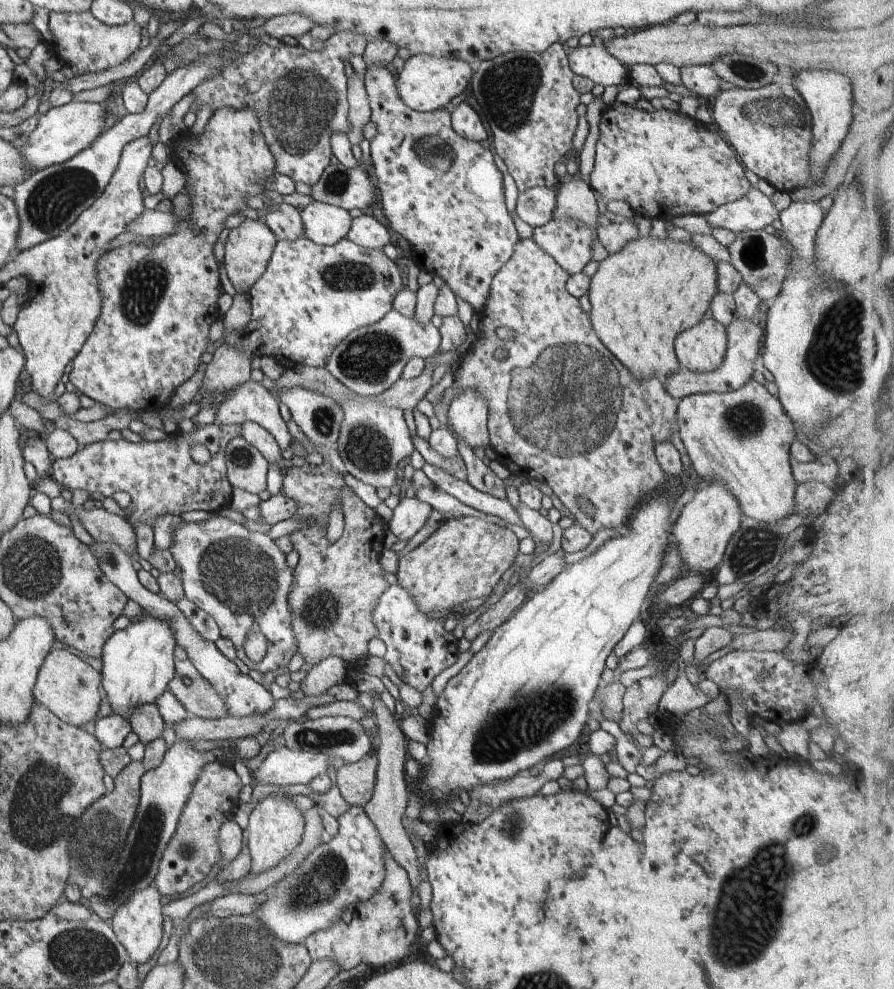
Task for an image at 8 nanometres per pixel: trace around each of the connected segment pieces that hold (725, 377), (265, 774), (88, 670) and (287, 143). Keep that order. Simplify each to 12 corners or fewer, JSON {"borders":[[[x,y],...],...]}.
{"borders":[[[752,319],[727,326],[724,362],[709,373],[681,370],[664,388],[678,402],[738,391],[753,380],[765,330]],[[280,747],[258,768],[255,784],[308,785],[327,774],[326,754]],[[65,649],[38,670],[37,703],[80,728],[97,719],[101,674]],[[196,32],[182,68],[228,58],[192,90],[254,110],[274,170],[312,187],[350,130],[347,41],[240,54]]]}

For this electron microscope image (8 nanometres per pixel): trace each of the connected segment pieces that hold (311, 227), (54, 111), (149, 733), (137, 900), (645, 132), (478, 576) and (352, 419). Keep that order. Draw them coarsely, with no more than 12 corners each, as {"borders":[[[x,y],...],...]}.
{"borders":[[[314,201],[301,214],[304,237],[334,245],[347,237],[344,208]],[[98,102],[38,116],[20,147],[35,173],[70,160],[107,128]],[[154,703],[134,706],[127,720],[144,745],[167,727]],[[155,885],[110,921],[134,965],[159,949],[165,919]],[[616,101],[590,185],[646,218],[707,215],[752,186],[696,117]],[[472,516],[442,521],[396,578],[431,615],[489,596],[519,540]],[[344,400],[346,472],[396,484],[415,450],[403,410]]]}

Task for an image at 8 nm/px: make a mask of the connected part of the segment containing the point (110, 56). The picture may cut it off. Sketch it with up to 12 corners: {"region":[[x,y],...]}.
{"region":[[91,10],[50,12],[53,56],[80,75],[139,50],[142,28],[99,22]]}

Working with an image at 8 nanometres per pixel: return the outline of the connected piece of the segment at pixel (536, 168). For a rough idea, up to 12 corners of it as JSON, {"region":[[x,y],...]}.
{"region":[[562,43],[475,65],[519,192],[559,182],[582,94]]}

